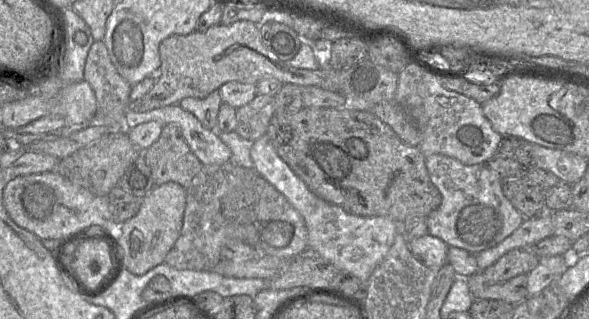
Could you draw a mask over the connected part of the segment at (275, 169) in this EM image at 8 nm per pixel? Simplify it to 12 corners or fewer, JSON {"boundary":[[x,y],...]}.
{"boundary":[[267,135],[255,171],[303,216],[306,252],[367,283],[397,234],[316,196]]}

